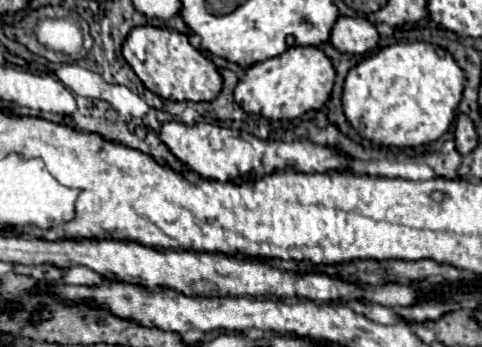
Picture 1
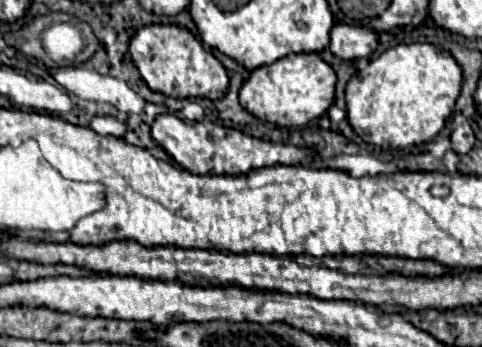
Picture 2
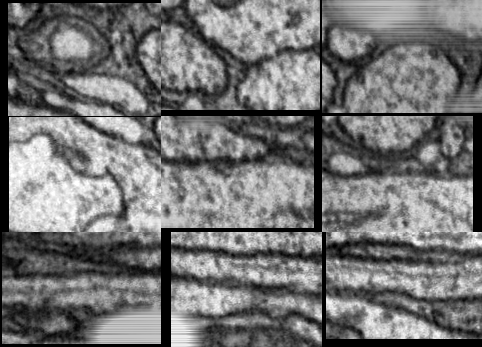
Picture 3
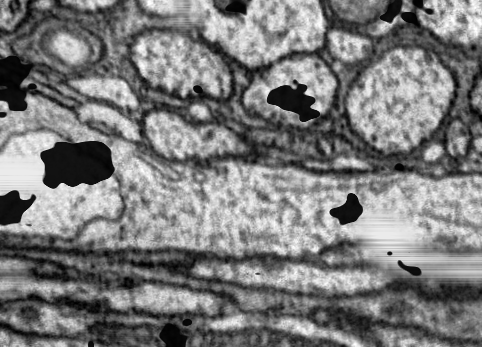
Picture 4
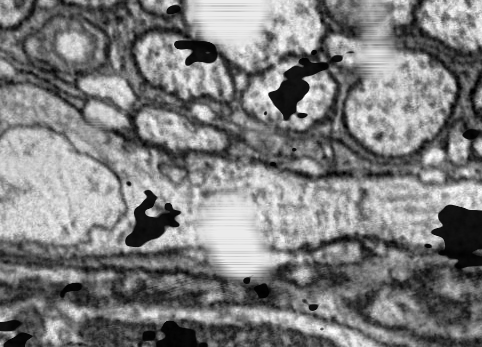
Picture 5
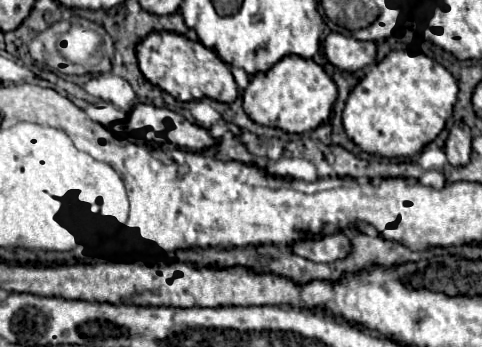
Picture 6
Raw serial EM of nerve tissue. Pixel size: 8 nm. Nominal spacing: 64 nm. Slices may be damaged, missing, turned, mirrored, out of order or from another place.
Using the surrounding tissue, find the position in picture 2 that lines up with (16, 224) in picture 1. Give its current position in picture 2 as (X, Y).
(25, 221)

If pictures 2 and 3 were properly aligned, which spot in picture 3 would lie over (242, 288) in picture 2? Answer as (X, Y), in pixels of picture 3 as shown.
(251, 288)

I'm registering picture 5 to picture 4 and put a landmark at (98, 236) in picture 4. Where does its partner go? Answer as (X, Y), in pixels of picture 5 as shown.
(97, 238)

